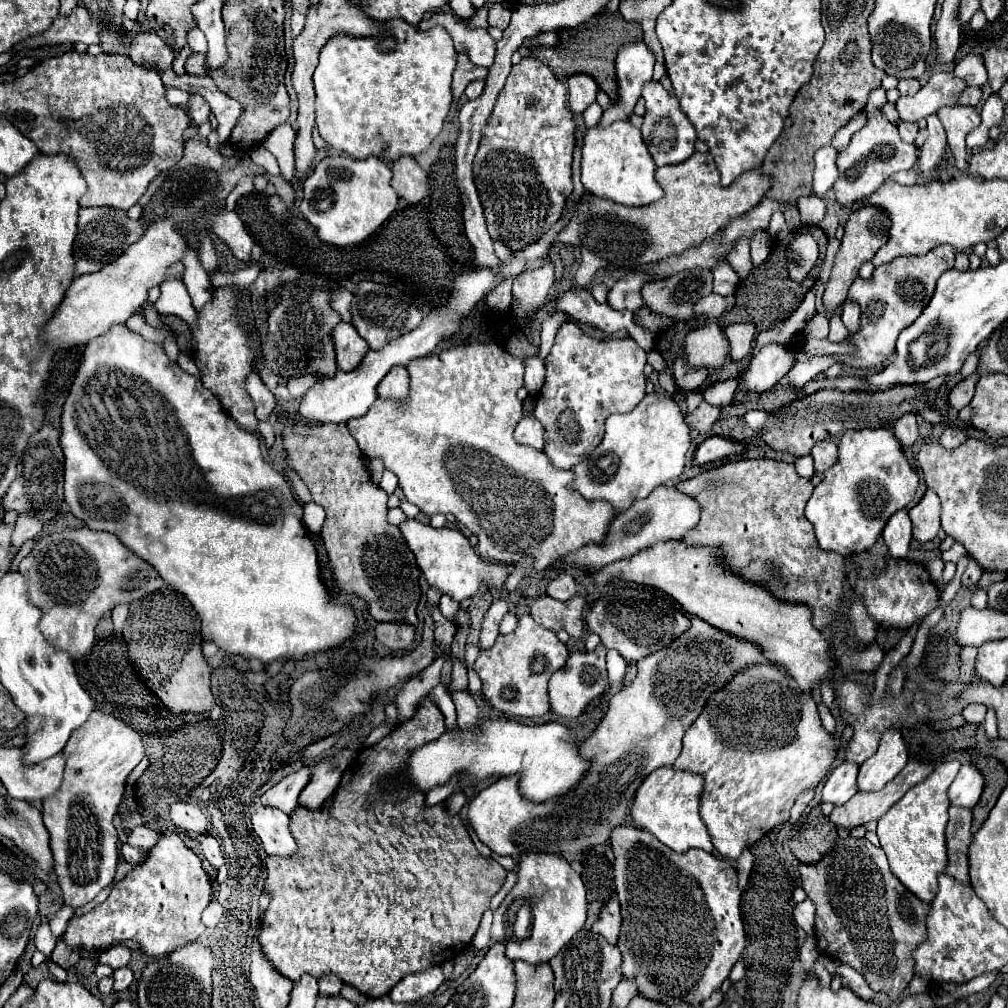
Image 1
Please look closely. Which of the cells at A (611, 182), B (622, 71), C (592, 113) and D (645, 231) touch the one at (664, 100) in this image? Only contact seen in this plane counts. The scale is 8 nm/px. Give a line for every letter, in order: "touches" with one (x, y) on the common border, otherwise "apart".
A: touches (647, 148)
B: touches (642, 86)
C: apart
D: touches (677, 162)

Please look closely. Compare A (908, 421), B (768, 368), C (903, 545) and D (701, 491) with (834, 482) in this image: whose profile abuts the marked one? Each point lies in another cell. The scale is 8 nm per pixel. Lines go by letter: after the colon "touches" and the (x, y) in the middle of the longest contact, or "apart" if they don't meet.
A: touches (897, 438)
B: apart
C: touches (889, 518)
D: touches (815, 533)

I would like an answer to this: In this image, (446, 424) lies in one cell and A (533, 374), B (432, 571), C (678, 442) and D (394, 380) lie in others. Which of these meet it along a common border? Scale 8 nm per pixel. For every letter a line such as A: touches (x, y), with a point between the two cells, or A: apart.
A: touches (523, 371)
B: touches (490, 561)
C: touches (588, 498)
D: touches (407, 393)

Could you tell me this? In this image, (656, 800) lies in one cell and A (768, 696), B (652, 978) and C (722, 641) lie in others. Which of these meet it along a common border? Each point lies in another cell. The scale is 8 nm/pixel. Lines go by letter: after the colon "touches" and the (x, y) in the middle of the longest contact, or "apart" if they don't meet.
A: touches (700, 800)
B: touches (669, 846)
C: touches (643, 781)

